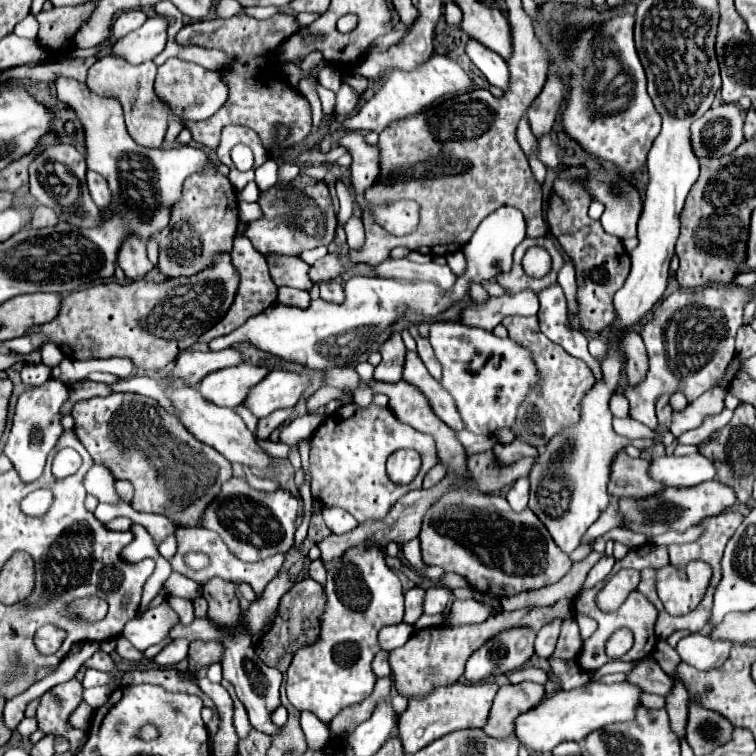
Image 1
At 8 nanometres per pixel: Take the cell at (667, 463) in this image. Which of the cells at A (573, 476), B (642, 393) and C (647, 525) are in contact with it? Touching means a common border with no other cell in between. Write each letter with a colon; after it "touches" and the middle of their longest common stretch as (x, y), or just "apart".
A: apart
B: apart
C: touches (691, 486)

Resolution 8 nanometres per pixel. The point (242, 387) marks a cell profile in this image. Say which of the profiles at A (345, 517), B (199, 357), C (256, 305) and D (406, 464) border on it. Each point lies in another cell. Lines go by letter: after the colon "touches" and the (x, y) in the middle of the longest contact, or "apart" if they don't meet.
A: apart
B: touches (219, 369)
C: apart
D: apart

